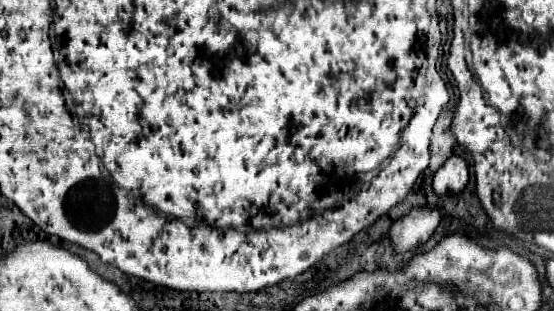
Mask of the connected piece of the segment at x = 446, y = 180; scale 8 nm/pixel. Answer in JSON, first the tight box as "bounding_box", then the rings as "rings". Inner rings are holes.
{"bounding_box":[433,155,469,195],"rings":[[[451,155],[435,173],[433,177],[433,189],[437,195],[449,195],[449,193],[461,193],[469,179],[469,163],[459,157]]]}

